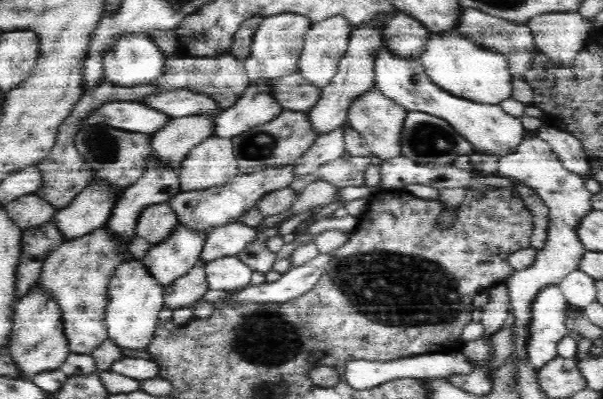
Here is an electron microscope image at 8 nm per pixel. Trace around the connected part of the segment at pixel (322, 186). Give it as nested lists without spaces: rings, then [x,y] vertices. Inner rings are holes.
[[[313,180],[305,191],[297,197],[298,199],[291,209],[275,217],[265,217],[264,222],[255,228],[254,233],[263,232],[267,228],[278,227],[292,216],[302,214],[308,210],[326,207],[331,204],[333,197],[335,201],[339,199],[335,186],[325,180]]]

